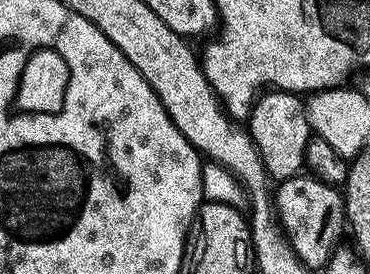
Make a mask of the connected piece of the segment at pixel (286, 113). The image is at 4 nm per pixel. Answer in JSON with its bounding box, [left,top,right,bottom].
[248,89,312,183]

